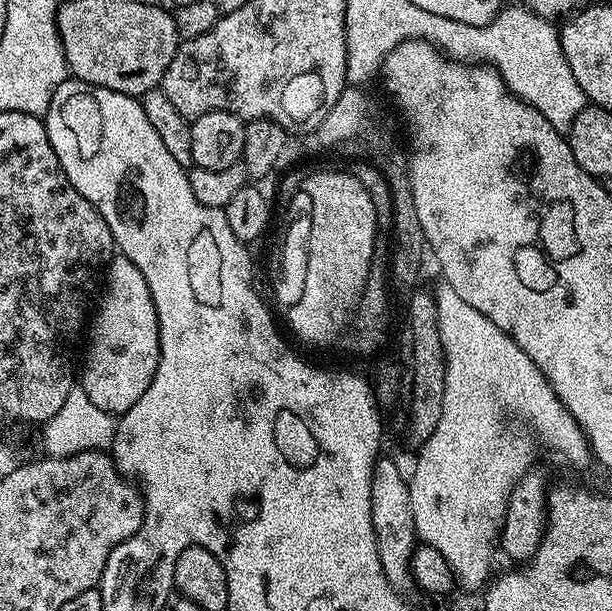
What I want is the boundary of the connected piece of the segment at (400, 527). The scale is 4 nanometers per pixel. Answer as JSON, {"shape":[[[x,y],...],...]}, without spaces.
{"shape":[[[386,456],[379,457],[374,465],[372,476],[372,528],[376,532],[376,544],[380,552],[380,564],[384,568],[384,576],[394,585],[399,592],[413,591],[415,589],[414,577],[410,575],[410,557],[414,555],[416,535],[414,533],[414,521],[412,520],[412,500],[410,499],[410,484],[407,475],[402,475],[402,470]]]}

